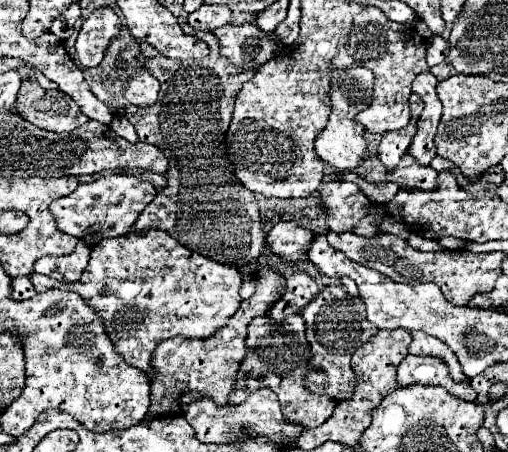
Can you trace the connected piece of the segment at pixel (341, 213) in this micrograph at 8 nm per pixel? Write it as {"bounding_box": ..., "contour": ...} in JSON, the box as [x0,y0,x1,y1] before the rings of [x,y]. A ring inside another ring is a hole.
{"bounding_box":[321,180,369,232],"contour":[[[331,180],[323,184],[321,202],[325,206],[325,218],[329,230],[349,232],[367,214],[369,198],[357,190],[351,182]]]}

